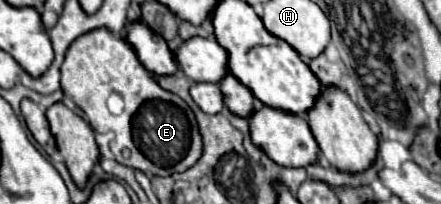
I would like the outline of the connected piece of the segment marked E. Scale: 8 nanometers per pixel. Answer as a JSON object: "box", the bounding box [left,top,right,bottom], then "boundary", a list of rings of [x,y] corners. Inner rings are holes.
{"box":[61,28,203,176],"boundary":[[[107,28],[79,36],[61,66],[61,90],[79,106],[99,134],[109,134],[109,148],[123,166],[153,176],[171,176],[191,168],[203,154],[203,140],[191,108],[175,94],[163,90],[139,62],[133,46]],[[111,92],[121,94],[125,110],[115,116],[107,110]]]}

